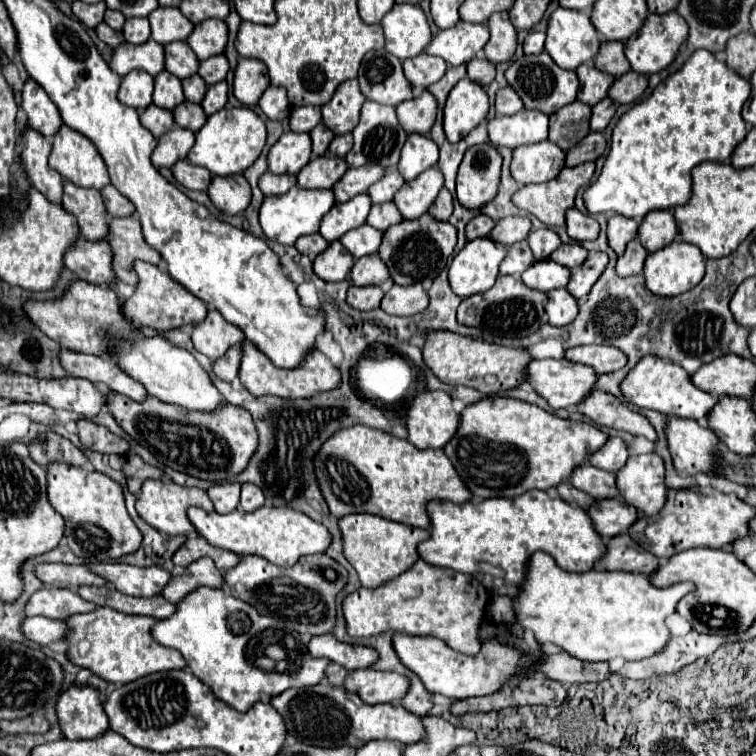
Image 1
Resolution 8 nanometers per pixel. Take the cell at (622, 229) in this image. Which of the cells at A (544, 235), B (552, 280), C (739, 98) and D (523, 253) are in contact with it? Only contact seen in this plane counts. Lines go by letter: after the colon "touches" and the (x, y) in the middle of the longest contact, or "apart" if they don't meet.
A: apart
B: apart
C: touches (624, 216)
D: apart

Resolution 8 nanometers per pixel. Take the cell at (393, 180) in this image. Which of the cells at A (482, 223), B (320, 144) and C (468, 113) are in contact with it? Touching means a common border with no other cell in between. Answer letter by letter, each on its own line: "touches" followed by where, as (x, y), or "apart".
A: apart
B: apart
C: apart

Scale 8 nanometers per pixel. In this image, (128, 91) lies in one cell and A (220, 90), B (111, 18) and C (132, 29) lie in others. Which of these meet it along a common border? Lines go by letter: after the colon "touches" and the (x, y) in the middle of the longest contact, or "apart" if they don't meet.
A: apart
B: apart
C: apart

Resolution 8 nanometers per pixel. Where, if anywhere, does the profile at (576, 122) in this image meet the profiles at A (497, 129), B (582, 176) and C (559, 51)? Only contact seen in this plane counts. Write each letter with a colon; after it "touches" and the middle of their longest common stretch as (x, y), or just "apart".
A: touches (548, 127)
B: apart
C: apart

